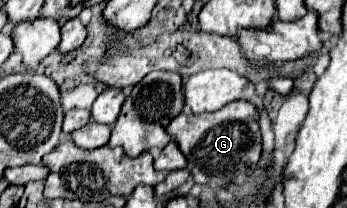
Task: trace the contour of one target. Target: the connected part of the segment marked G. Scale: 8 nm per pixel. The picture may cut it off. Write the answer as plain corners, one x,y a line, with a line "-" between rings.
235,100
211,114
195,116
181,112
171,120
167,132
175,136
179,150
187,158
187,168
191,170
195,184
225,188
235,180
237,172
249,174
261,160
259,110
247,100

